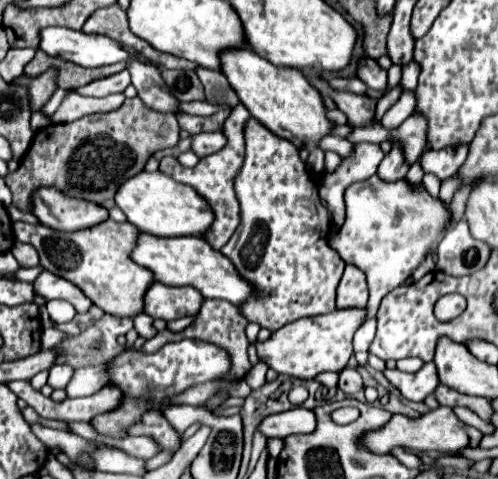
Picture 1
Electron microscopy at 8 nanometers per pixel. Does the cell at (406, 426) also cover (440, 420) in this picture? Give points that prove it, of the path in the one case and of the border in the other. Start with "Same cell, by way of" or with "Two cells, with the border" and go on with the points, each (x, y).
Same cell, by way of (425, 422)

